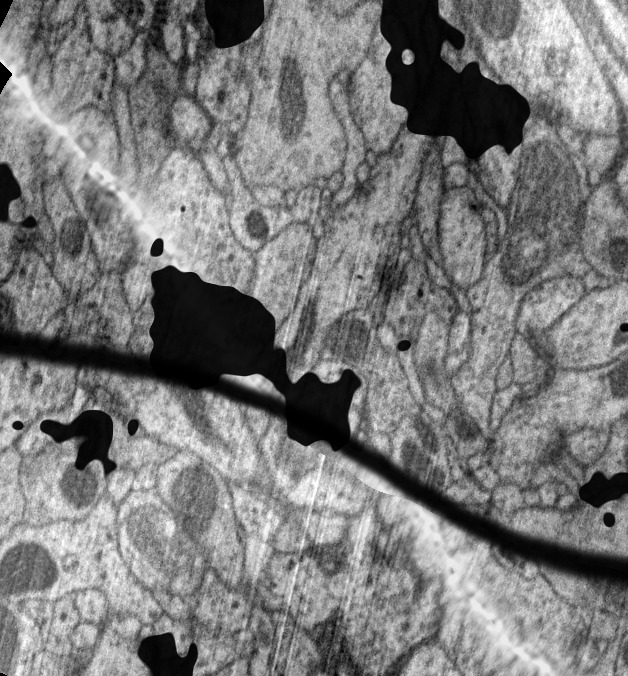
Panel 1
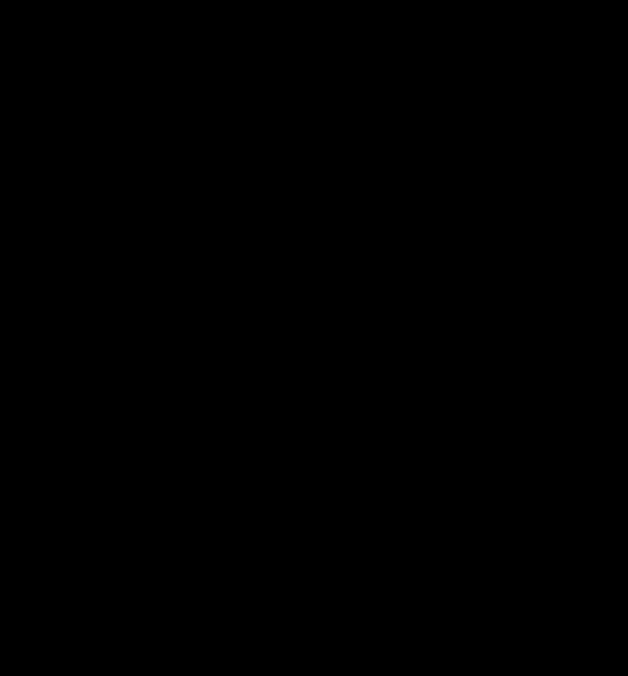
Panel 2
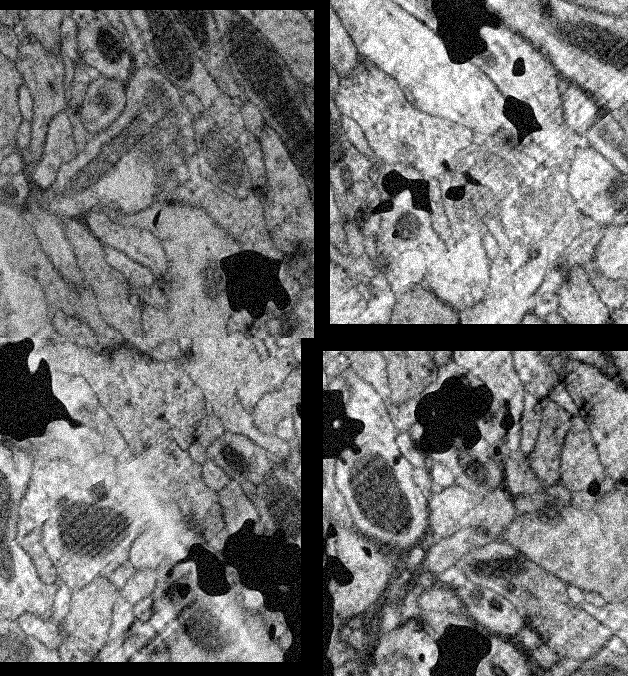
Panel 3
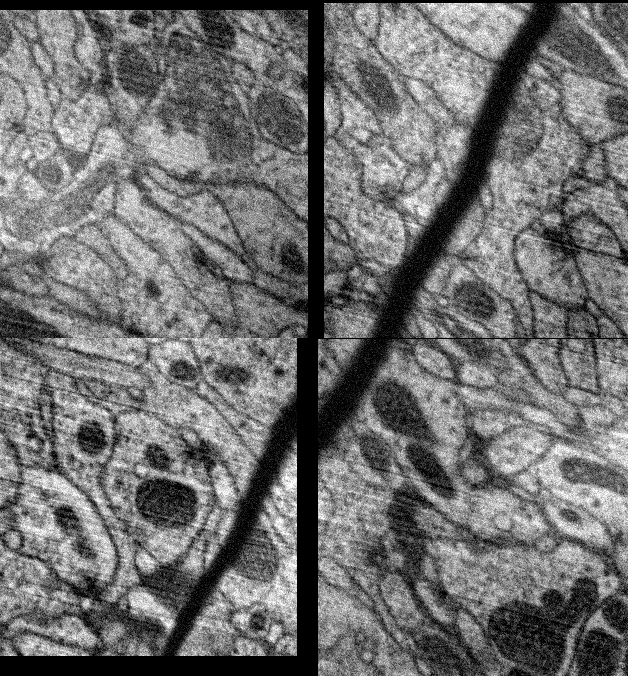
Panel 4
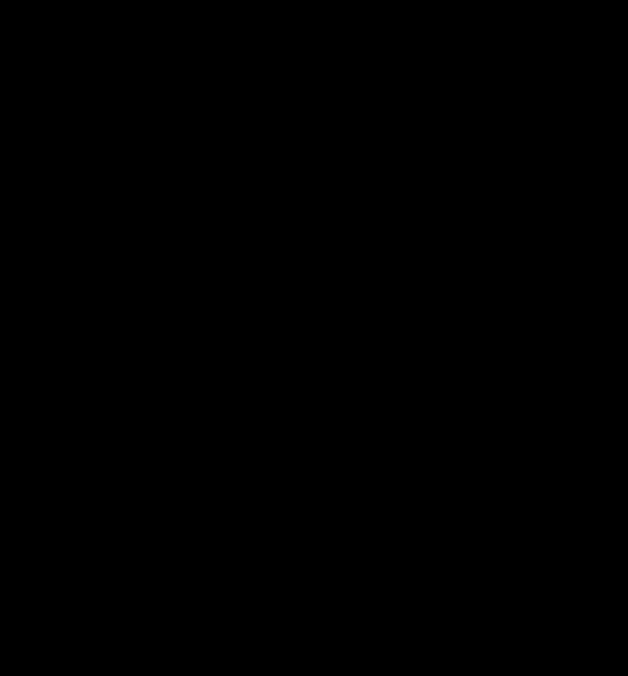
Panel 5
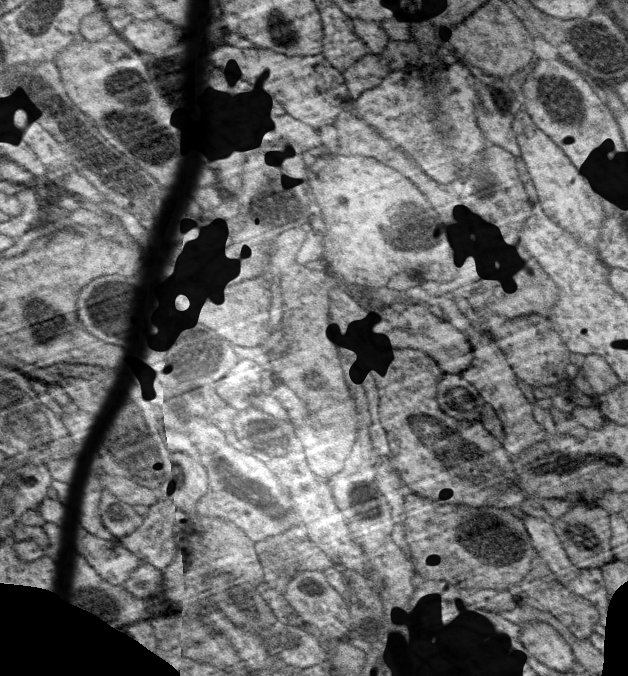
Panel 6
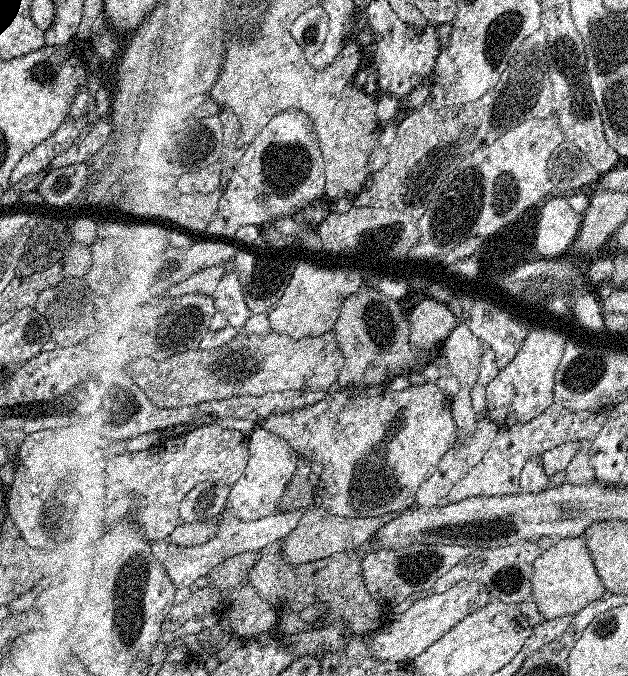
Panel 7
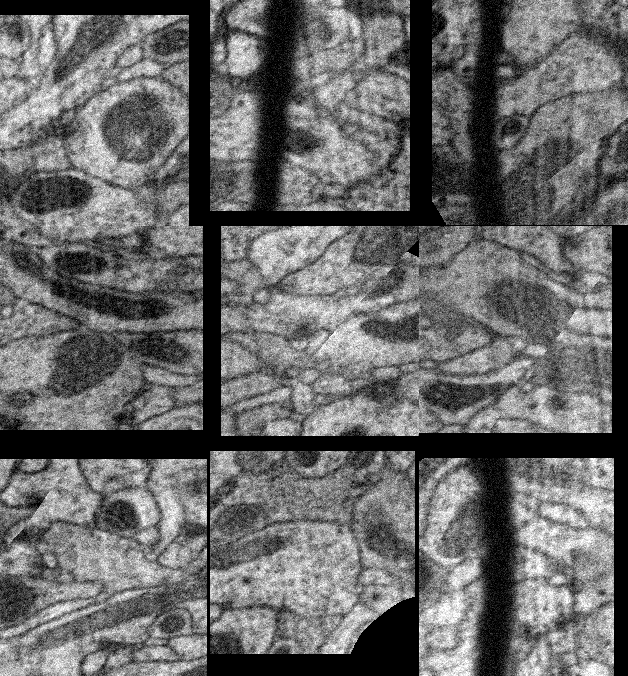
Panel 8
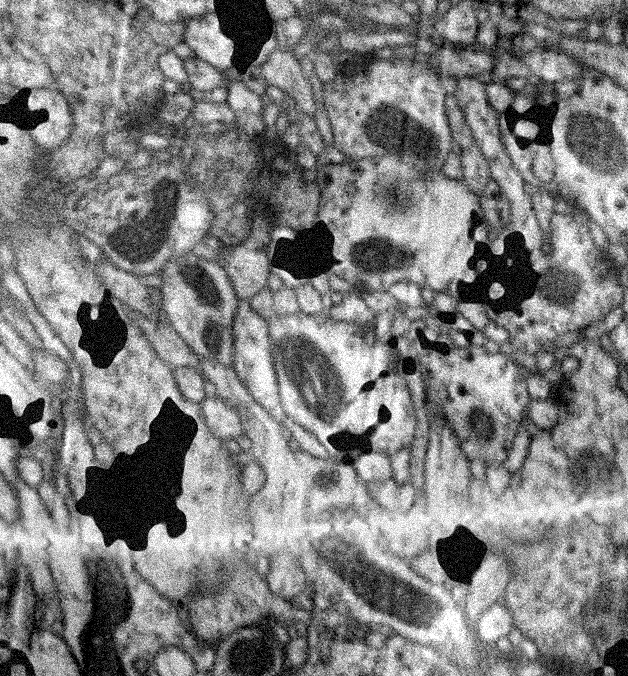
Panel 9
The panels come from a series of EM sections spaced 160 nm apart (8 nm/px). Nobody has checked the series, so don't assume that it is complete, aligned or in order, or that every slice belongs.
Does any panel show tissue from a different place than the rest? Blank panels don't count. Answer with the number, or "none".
9

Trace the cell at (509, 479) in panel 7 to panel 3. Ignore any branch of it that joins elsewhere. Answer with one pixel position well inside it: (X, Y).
(491, 198)

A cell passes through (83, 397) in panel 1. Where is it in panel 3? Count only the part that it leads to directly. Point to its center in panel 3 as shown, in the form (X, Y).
(48, 630)

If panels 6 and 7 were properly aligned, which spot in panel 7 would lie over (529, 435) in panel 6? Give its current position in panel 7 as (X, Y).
(154, 584)

